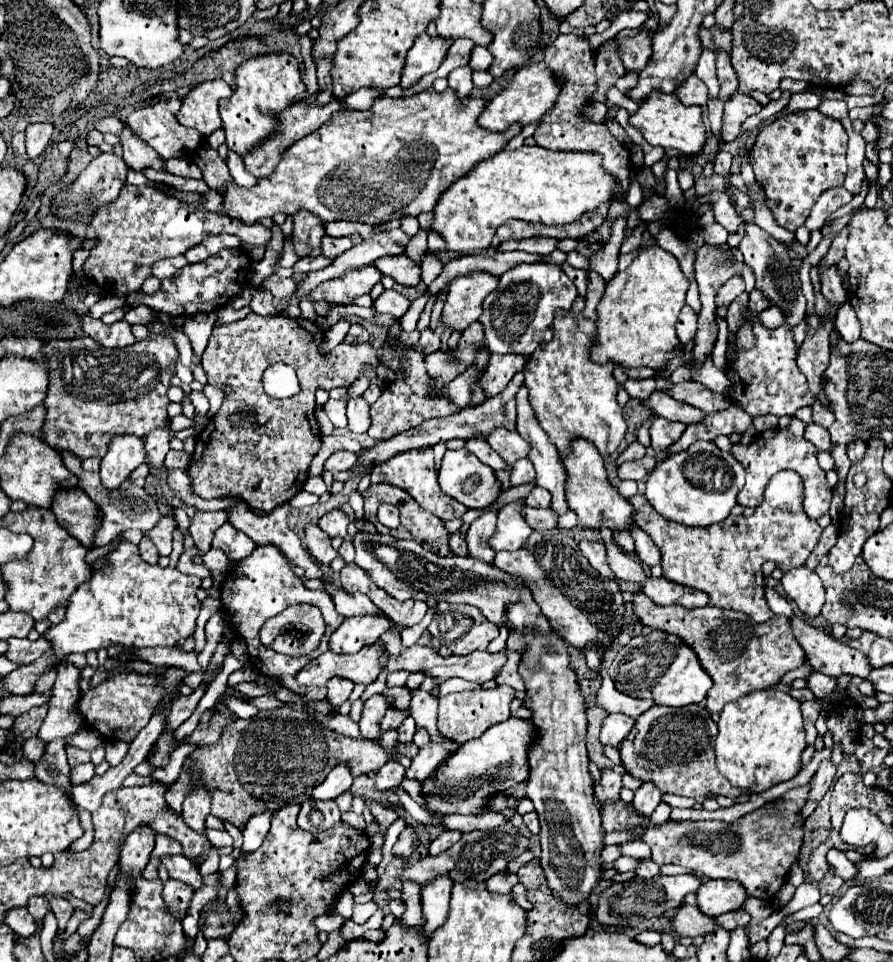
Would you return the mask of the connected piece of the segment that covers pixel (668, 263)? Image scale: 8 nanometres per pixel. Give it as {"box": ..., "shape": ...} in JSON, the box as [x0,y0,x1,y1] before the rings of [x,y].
{"box":[589,246,689,368],"shape":[[[659,246],[643,248],[631,266],[617,272],[605,286],[597,304],[597,336],[589,350],[589,358],[597,364],[613,362],[623,368],[657,368],[677,338],[675,324],[685,306],[687,288],[689,280],[681,272],[673,254]]]}

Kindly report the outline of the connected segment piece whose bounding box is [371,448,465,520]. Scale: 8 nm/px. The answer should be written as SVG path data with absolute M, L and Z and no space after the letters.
M423 448L423 450L409 450L407 454L397 454L395 458L391 458L391 462L385 462L385 466L375 466L375 470L371 470L371 482L373 484L393 484L401 490L405 490L421 508L425 508L427 512L435 514L441 520L451 520L451 518L461 518L465 514L463 506L459 506L459 502L455 502L453 498L447 498L441 490L439 490L439 482L437 482L437 472L433 468L433 450L431 448Z

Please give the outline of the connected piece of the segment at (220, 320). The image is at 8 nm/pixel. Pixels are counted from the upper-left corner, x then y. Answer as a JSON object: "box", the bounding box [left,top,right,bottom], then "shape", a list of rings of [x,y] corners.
{"box":[215,306,251,325],"shape":[[[225,306],[217,310],[217,319],[215,324],[222,325],[222,324],[229,324],[238,320],[241,320],[246,317],[247,314],[251,312],[250,306],[245,306],[240,310],[235,310],[232,307]]]}

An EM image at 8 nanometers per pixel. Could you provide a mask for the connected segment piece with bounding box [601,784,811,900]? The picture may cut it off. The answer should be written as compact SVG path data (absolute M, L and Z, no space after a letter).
M809 784L787 790L781 798L767 802L765 806L741 816L739 820L735 820L733 824L725 824L725 822L717 822L717 820L705 820L705 822L673 822L667 820L661 826L651 824L647 818L639 818L635 814L635 810L631 810L629 804L619 802L619 806L607 806L607 810L601 810L601 818L603 818L603 828L605 832L613 832L613 830L631 830L637 824L645 822L647 824L647 832L643 834L643 842L647 842L653 850L653 862L663 866L663 864L679 864L685 868L695 870L697 874L705 876L705 878L725 878L725 880L737 880L749 896L761 898L761 900L773 900L775 894L779 892L779 888L785 884L785 878L791 870L791 866L797 862L799 858L799 850L801 850L801 842L803 842L803 820L801 816L801 808L805 806L807 798L809 798Z

